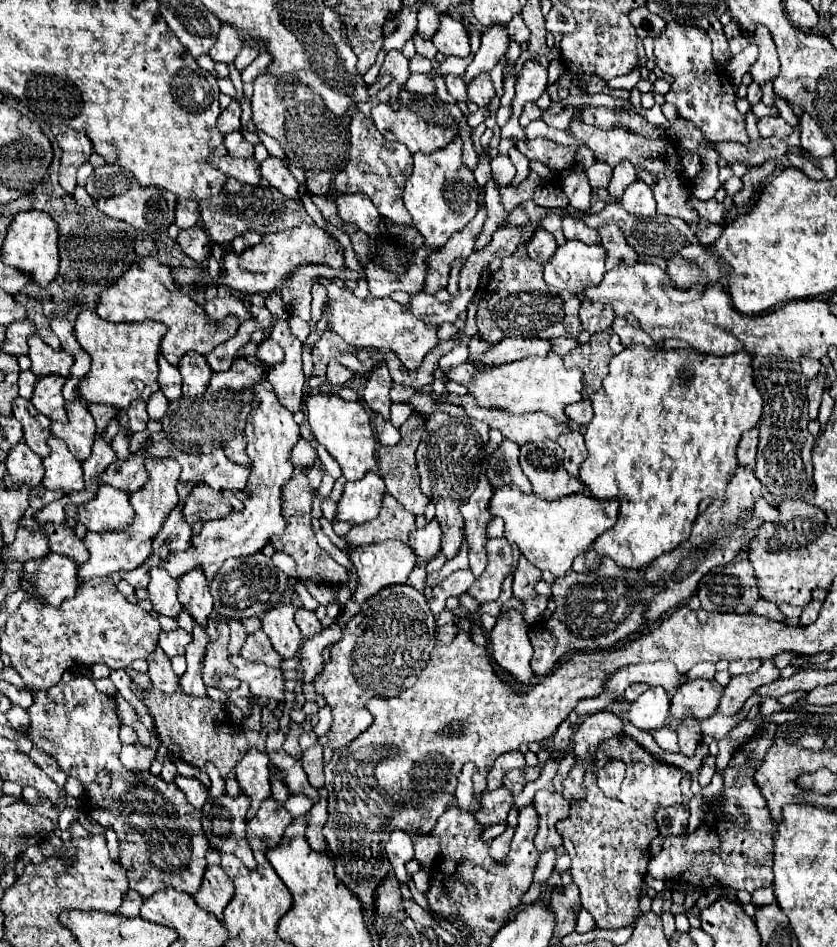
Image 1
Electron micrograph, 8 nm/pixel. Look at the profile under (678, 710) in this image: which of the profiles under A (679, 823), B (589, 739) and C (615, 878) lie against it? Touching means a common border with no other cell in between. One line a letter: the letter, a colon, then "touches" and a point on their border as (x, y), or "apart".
A: apart
B: apart
C: apart

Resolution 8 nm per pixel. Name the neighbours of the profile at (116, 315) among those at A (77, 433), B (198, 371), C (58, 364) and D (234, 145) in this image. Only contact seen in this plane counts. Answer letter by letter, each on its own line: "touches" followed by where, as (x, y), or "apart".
A: apart
B: touches (193, 351)
C: apart
D: apart

